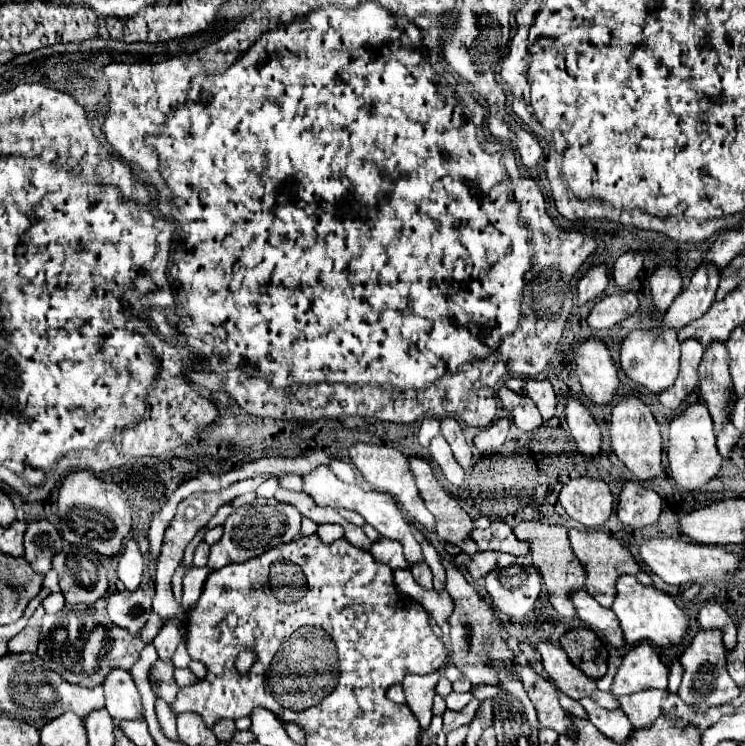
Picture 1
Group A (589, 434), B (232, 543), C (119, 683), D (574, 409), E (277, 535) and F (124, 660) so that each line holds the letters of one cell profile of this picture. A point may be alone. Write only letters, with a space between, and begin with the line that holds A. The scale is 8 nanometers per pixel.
A D
B E
C
F

